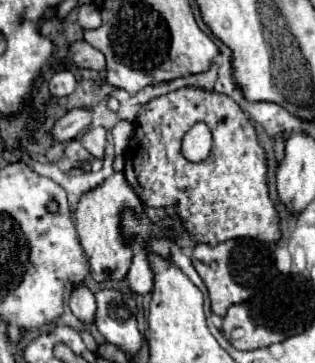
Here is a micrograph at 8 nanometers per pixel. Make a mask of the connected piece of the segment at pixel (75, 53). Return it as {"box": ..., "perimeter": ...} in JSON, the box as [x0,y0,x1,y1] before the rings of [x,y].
{"box":[68,40,106,70],"perimeter":[[[80,40],[70,46],[70,56],[68,60],[76,66],[82,68],[92,68],[92,70],[106,70],[106,58],[96,50],[94,46],[88,46],[88,42]]]}

